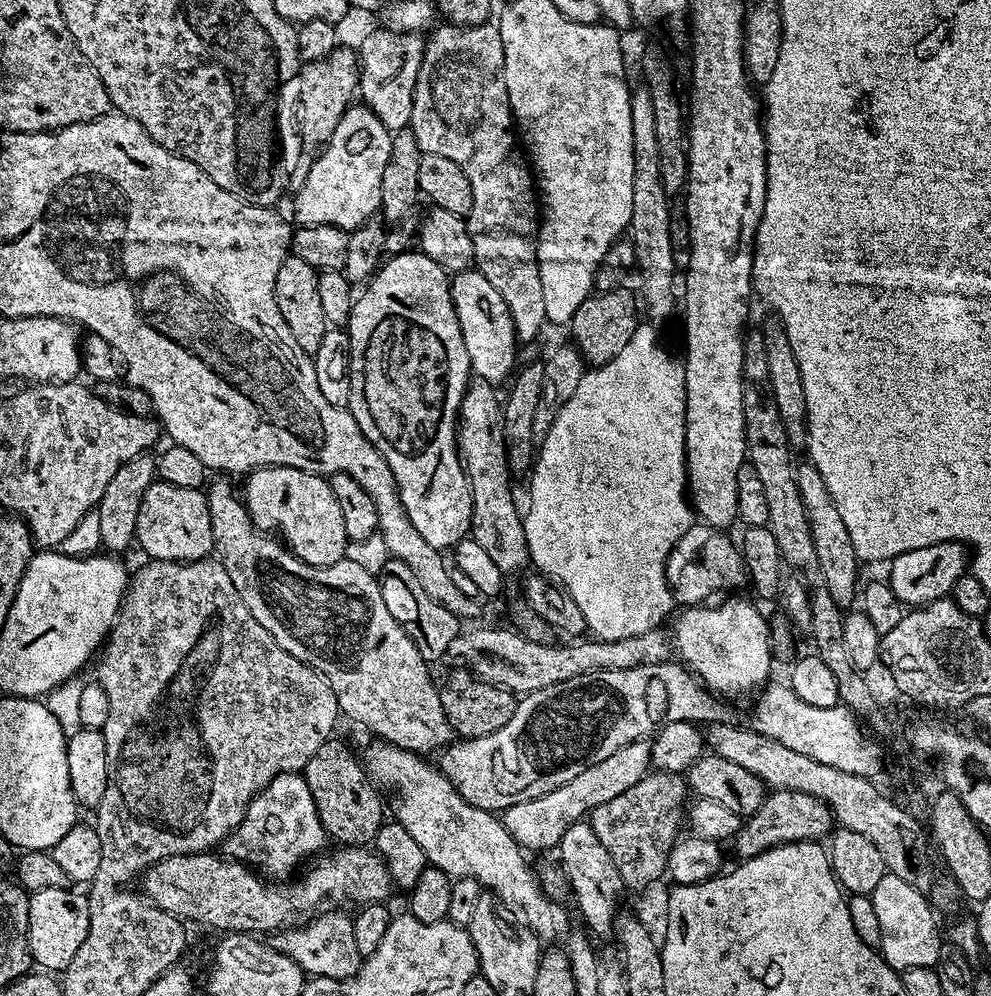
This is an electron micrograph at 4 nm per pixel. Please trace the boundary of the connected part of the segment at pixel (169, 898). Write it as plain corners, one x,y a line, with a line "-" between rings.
340,846
335,850
337,852
333,856
321,855
315,861
317,864
297,884
288,884
292,882
269,883
263,875
257,874
249,865
241,864
240,861
223,854
212,856
216,854
211,851
191,852
188,856
171,856
165,860
159,860
143,873
144,888
142,887
142,892
148,903
153,904
155,908
160,908
172,916
178,916
184,922
197,920
198,923
209,924
212,928
221,928
219,931
224,934
230,932
247,932
249,934
268,932
267,934
272,934
285,926
295,925
299,921
296,919
300,916
307,917
328,905
343,905
340,904
343,900
349,900
350,903
356,904
355,906
363,906
378,904
389,899
387,896
394,892
394,885
392,875
388,872
388,867
381,856
376,855
375,851
368,846

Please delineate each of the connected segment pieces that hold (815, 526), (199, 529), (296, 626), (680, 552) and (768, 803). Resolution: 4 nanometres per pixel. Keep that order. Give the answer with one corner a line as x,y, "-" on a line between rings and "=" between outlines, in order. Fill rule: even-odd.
804,462
804,465
799,465
796,468
796,485
800,491
800,497
804,500
804,508
808,511
808,525
812,531
812,541
814,542
814,550
818,554
820,569
826,578
826,586
830,590
830,594
836,604
847,606
855,596
856,599
858,596
858,588
856,592
856,564
858,565
858,557
854,546
850,542
850,534
846,530
846,522
842,522
842,514
838,514
838,506
826,486
822,474
812,463
=
157,479
142,496
138,509
135,543
154,560
203,560
213,551
210,510
201,489
172,486
=
347,558
323,570
304,561
291,563
286,575
271,564
267,570
269,577
260,588
239,592
250,614
287,653
323,674
335,692
344,718
368,728
385,743
410,752
428,754
430,750
446,748
453,741
454,726
445,713
437,685
432,682
429,663
422,658
405,625
390,614
379,579
364,566
-
310,589
315,592
315,606
301,606
301,596
=
693,522
690,530
682,534
671,555
664,573
672,590
673,601
680,606
700,606
715,592
728,592
731,588
745,587
746,565
741,549
728,537
727,531
713,528
711,524
=
777,788
769,791
762,806
758,806
758,810
754,810
751,816
741,823
734,837
734,845
736,844
736,852
740,855
739,859
745,861
778,844
790,844
797,840
819,841
827,837
833,828
832,809
818,797
810,793
796,792
794,789

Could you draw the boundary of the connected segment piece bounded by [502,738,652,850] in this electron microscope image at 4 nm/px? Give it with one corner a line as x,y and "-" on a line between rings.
639,739
618,748
616,752
593,766
588,766
575,778
550,790
544,796
536,796
532,800
524,800
506,808
502,812
504,828
520,845
521,849
552,848
559,845
562,834
572,824
579,824
591,809
604,805
611,798
616,798
634,786
647,775
652,759
652,743
647,739

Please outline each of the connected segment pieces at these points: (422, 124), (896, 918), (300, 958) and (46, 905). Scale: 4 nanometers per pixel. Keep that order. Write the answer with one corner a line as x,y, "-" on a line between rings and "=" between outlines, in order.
444,22
441,25
432,37
427,37
424,46
410,127
416,133
418,146
424,154
438,154
442,158
450,158
450,162
458,162
466,178
470,178
474,206
466,223
478,271
487,278
490,286
494,286
494,290
498,290
498,294
502,294
516,327
517,341
532,340
539,334
540,327
546,324
542,278
538,274
536,261
538,192
534,187
533,173
526,163
525,153
514,131
512,107
504,81
504,51
500,30
492,22
472,22
467,26
=
888,870
871,892
874,912
878,916
878,927
881,931
881,940
878,951
891,968
905,970
904,968
928,968
936,966
939,962
939,948
942,943
940,928
936,925
937,913
930,903
929,897
924,896
904,876
899,876
896,870
=
324,910
313,915
307,921
308,928
292,926
287,930
277,931
271,937
271,947
286,954
309,977
325,976
335,980
346,980
355,976
362,963
362,957
358,950
358,942
354,938
352,916
340,911
344,910
=
71,887
42,889
31,893
28,898
28,949
33,961
41,964
48,974
63,973
74,962
78,946
86,942
90,926
88,897
83,891
72,892

